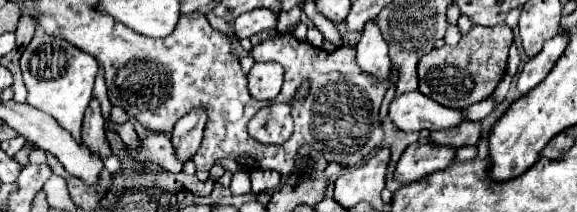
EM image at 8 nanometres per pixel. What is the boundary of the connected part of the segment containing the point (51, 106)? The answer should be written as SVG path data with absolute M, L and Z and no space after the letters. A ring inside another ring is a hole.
M36 34L22 52L20 66L24 84L28 88L28 104L50 114L62 128L66 128L68 132L72 132L72 136L76 136L76 140L80 140L80 126L84 110L92 100L98 62L60 36Z

